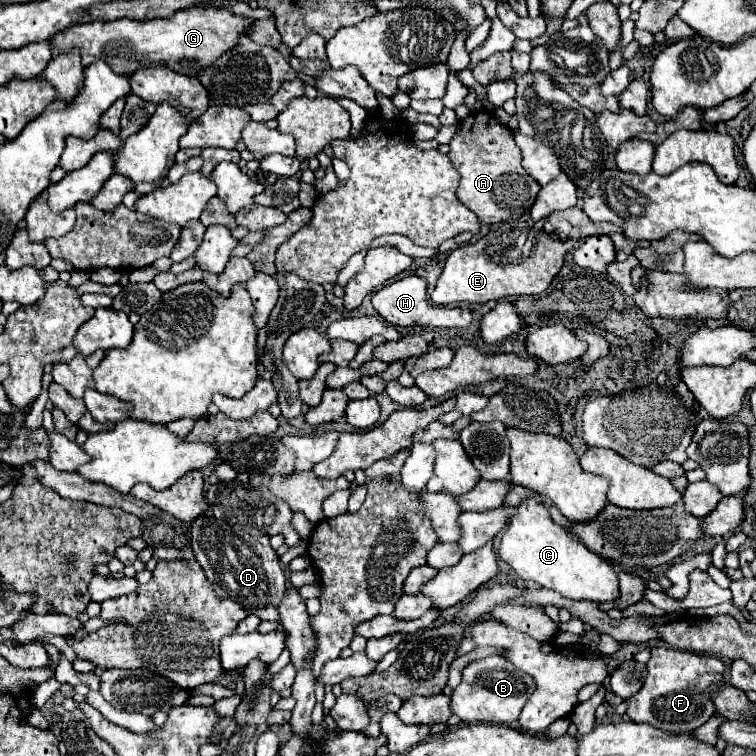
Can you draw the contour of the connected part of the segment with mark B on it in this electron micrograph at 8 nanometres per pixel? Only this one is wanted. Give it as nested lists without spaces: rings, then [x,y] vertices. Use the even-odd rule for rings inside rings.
[[[488,656],[476,662],[470,662],[464,668],[462,682],[460,686],[452,692],[452,712],[464,722],[464,724],[474,724],[474,722],[496,722],[496,724],[510,724],[518,720],[526,700],[534,692],[534,680],[508,664],[502,656]]]

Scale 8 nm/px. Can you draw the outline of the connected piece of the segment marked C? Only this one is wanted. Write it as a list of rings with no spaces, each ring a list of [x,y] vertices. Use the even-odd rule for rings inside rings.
[[[524,500],[514,508],[498,554],[522,580],[532,580],[544,588],[556,590],[564,598],[614,602],[618,596],[618,576],[612,572],[612,566],[574,540],[562,526],[554,524],[548,510],[534,500]]]

